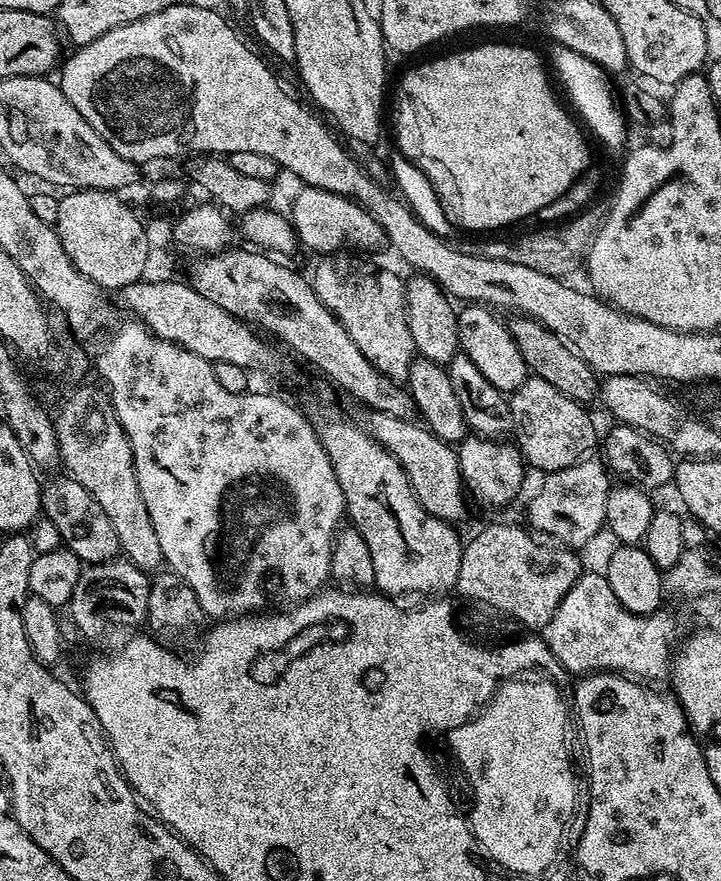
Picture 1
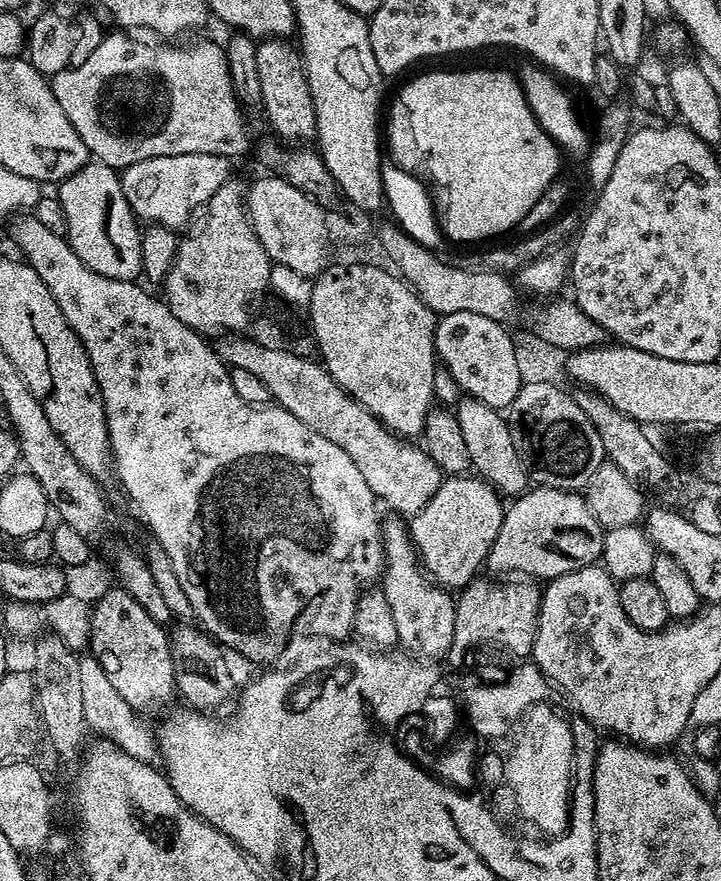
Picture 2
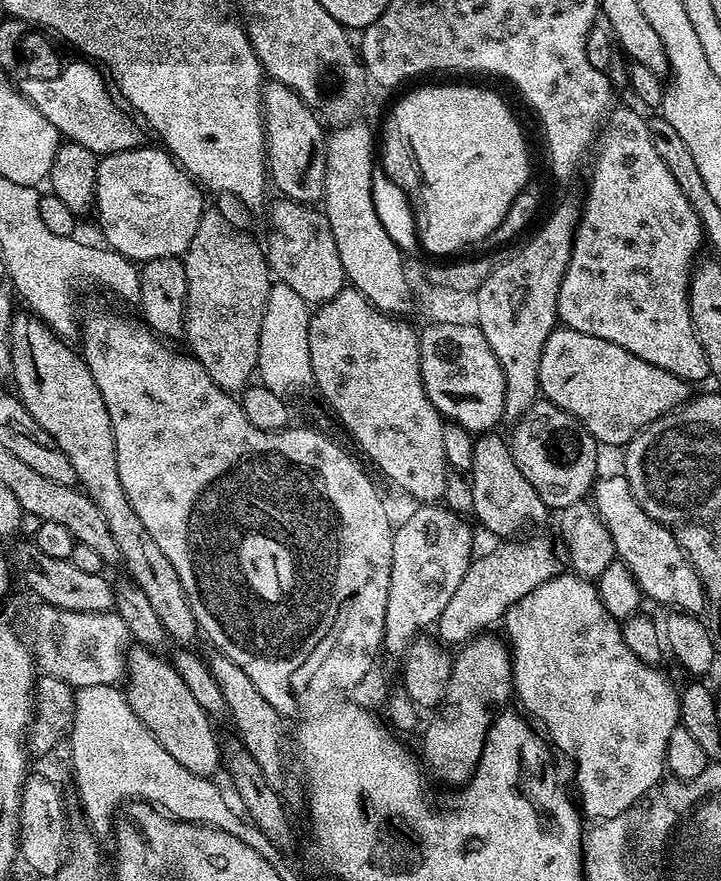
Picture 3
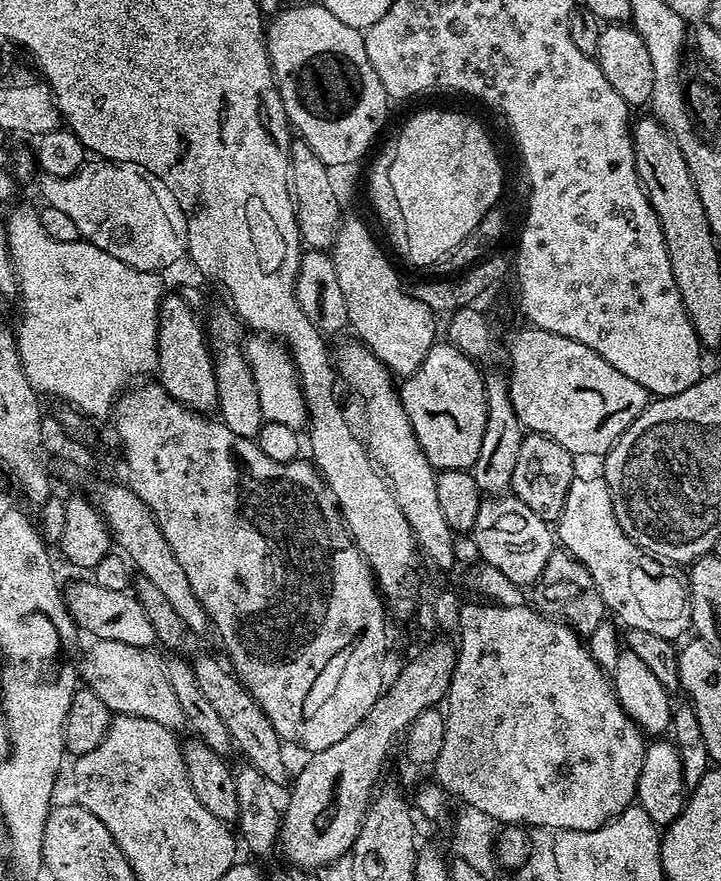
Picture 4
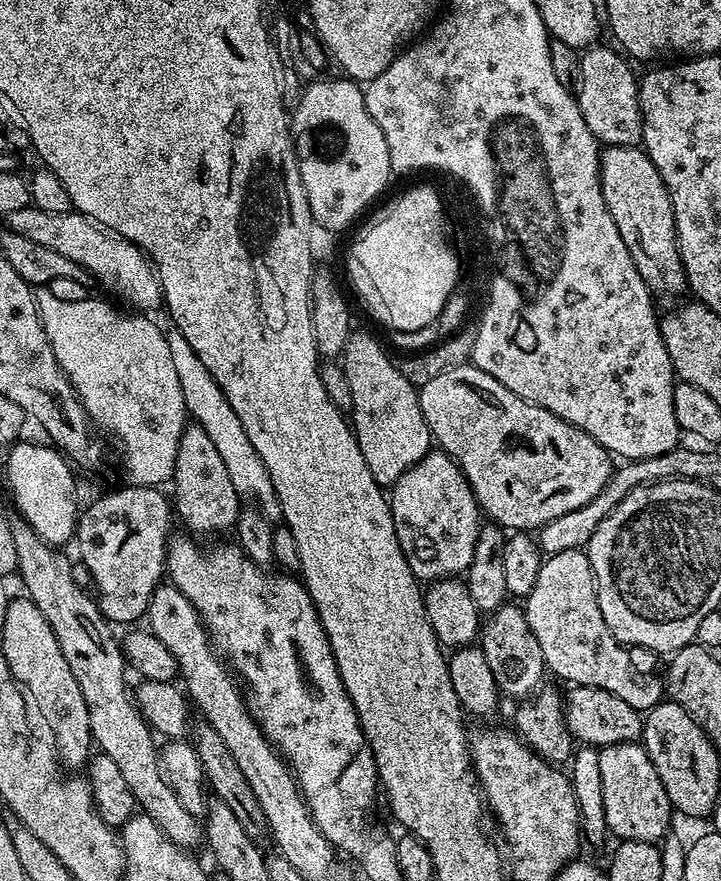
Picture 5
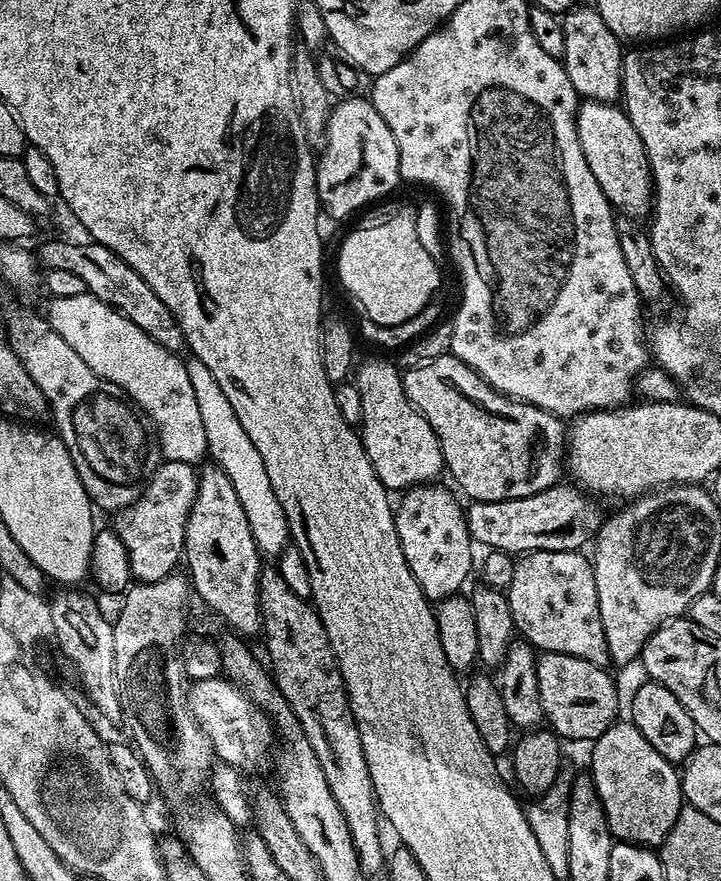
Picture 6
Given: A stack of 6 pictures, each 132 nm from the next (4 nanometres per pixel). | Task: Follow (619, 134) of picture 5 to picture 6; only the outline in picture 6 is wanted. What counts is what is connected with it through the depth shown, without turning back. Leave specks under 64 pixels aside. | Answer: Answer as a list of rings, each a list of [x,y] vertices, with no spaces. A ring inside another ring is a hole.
[[[577,6],[562,16],[564,26],[564,54],[562,63],[577,97],[611,104],[619,101],[620,83],[626,80],[624,56],[620,53],[622,41],[602,22],[595,7]]]

